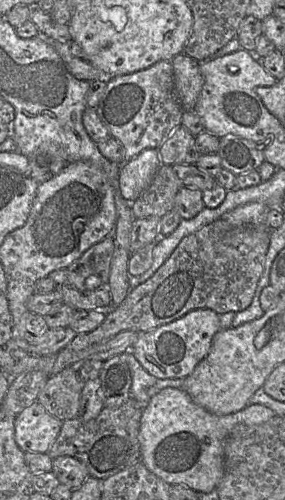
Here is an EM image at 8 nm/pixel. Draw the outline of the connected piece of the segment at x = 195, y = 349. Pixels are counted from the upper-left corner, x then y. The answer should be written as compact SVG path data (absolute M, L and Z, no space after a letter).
M195 309L154 330L140 333L131 351L141 366L157 379L185 379L210 351L214 335L221 329L219 314Z

